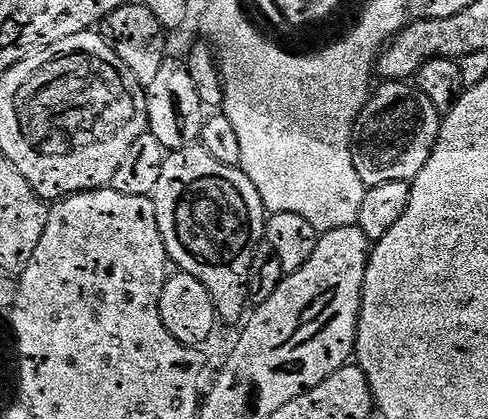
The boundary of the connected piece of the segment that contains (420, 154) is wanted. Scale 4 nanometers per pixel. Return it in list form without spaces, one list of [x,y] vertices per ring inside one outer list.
[[[386,82],[381,86],[383,88],[379,92],[377,89],[367,100],[365,108],[358,115],[358,123],[354,125],[354,165],[356,174],[360,174],[367,188],[401,180],[413,182],[420,170],[424,170],[434,147],[438,145],[438,135],[443,122],[438,108],[432,106],[432,102],[428,102],[428,98],[423,92],[419,92],[417,87],[406,82]]]

